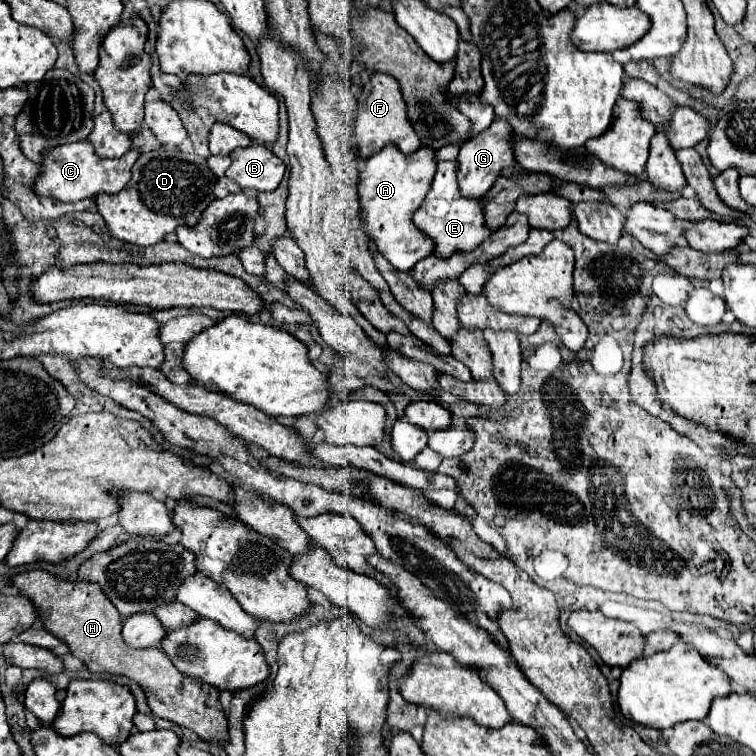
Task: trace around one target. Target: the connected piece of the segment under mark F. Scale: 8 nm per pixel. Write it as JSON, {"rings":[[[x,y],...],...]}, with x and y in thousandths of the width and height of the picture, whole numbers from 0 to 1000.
{"rings":[[[492,98],[479,119],[481,122],[474,130],[474,148],[471,148],[474,206],[489,209],[500,198],[505,198],[511,190],[526,193],[529,201],[534,204],[548,204],[550,196],[556,196],[556,185],[537,156],[537,138],[534,138],[524,103],[513,98]]]}

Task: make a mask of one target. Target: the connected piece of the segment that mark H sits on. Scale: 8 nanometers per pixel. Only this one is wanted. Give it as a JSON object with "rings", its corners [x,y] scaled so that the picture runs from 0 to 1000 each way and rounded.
{"rings":[[[42,754],[19,762],[19,775],[50,802],[53,820],[63,836],[85,844],[93,862],[106,870],[119,889],[153,892],[177,899],[190,915],[204,947],[220,950],[235,960],[257,966],[270,979],[296,981],[302,976],[302,952],[291,934],[288,913],[243,894],[230,884],[217,860],[177,860],[161,847],[161,815],[148,802],[132,775],[122,770],[87,770],[58,754]]]}

